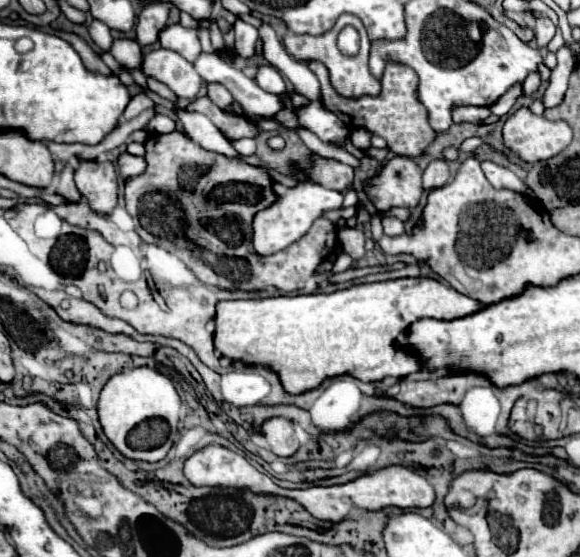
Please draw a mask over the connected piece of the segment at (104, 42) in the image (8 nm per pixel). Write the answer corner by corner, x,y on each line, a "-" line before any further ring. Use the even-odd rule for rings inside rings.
93,20
91,26
89,26
89,34
91,34
93,42
95,42
97,46
101,46
103,50
109,50
109,48
111,48
113,38
111,38
111,34
109,34
109,26
105,26
103,22

